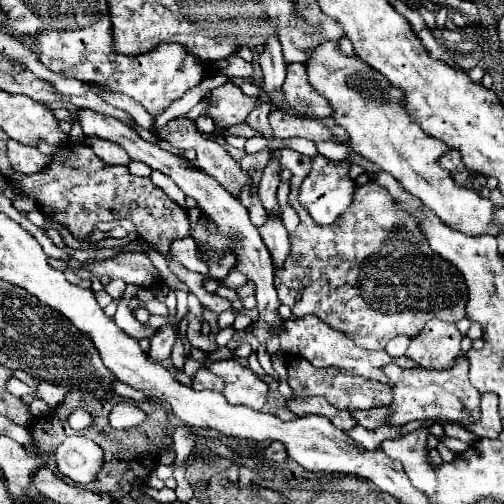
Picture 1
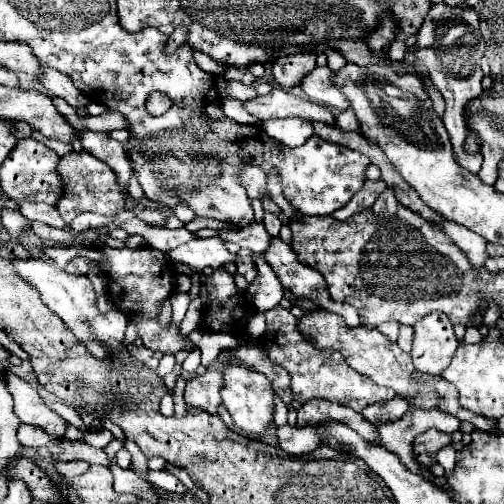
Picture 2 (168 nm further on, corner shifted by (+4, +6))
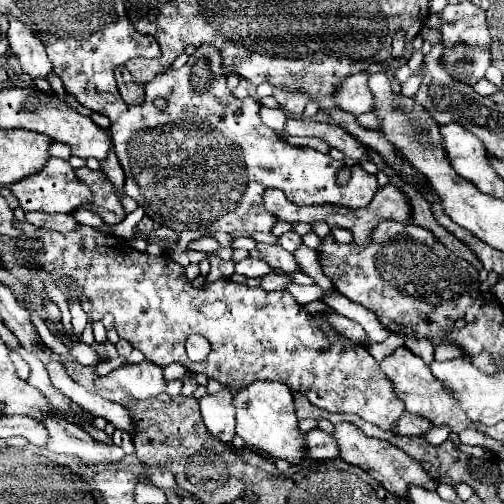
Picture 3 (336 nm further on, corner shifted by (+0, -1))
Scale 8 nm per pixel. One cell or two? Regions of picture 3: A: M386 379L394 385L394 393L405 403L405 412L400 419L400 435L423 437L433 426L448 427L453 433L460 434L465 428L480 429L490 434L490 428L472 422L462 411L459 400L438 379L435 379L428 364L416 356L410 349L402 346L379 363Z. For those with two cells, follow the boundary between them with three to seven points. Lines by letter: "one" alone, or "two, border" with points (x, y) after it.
A: two, border (405, 412), (409, 411), (421, 415), (433, 425)

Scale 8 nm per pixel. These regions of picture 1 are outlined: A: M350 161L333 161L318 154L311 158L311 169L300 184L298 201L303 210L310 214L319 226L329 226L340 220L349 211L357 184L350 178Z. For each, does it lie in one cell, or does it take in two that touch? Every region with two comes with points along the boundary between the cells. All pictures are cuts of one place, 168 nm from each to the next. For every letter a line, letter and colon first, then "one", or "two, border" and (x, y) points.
A: one

